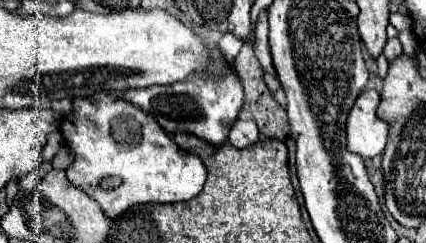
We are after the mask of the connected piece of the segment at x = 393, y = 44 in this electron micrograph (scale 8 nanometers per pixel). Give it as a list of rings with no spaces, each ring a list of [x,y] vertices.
[[[389,38],[389,40],[387,40],[387,44],[385,44],[385,48],[383,48],[383,54],[385,54],[385,58],[387,58],[387,60],[393,60],[393,58],[401,56],[401,54],[403,54],[401,42],[399,42],[397,38]]]

